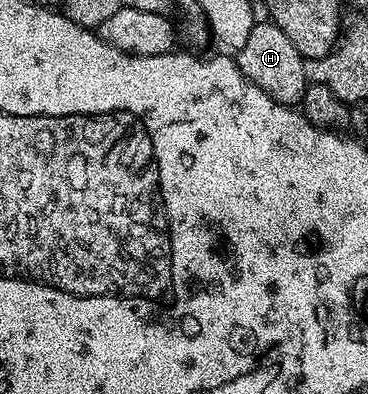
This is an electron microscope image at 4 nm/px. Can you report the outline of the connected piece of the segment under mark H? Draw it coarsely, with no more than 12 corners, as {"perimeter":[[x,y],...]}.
{"perimeter":[[260,20],[237,64],[277,103],[295,107],[305,59],[281,27]]}

